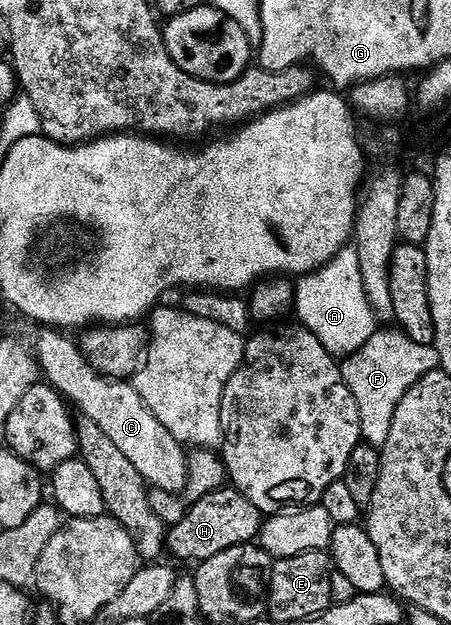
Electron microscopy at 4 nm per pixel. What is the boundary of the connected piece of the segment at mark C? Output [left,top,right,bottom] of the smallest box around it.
[30,328,189,494]

